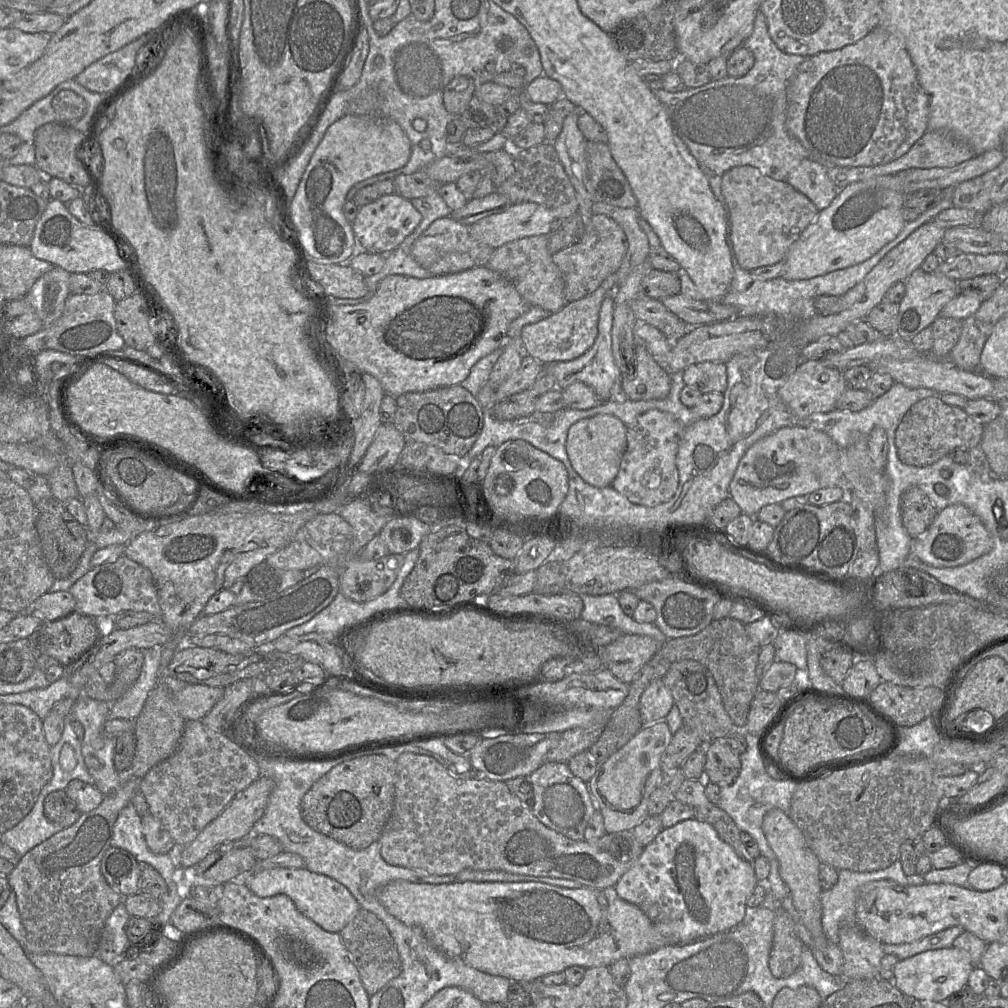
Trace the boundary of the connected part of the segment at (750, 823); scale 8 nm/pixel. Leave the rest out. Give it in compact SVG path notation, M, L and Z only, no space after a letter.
M745 733L745 739L747 749L740 754L741 769L739 775L733 783L720 788L720 799L717 805L729 814L740 831L747 832L755 839L760 855L765 856L770 862L771 860L777 860L777 857L763 832L763 817L767 811L773 808L778 808L789 814L791 798L798 784L783 777L782 780L773 779L766 771L766 761L762 756L757 735Z

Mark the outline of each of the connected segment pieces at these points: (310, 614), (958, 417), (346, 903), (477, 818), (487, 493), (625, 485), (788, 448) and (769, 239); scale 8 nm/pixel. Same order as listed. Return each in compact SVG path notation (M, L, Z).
M323 566L310 577L303 579L274 598L231 606L213 615L201 615L189 627L187 637L209 634L227 635L246 642L251 647L274 642L289 629L302 625L326 608L339 592L338 568Z
M940 394L924 398L906 412L895 432L897 455L903 463L911 466L928 466L949 455L956 448L970 450L981 443L984 425L969 416L963 408L950 406L940 399Z
M305 867L253 870L244 877L244 883L261 898L278 894L288 896L304 916L327 932L339 933L360 910L360 905L344 885Z
M404 752L399 755L397 763L397 782L395 787L394 806L382 833L379 838L381 845L381 856L383 859L395 866L411 869L425 870L432 875L456 874L464 869L474 870L496 870L506 871L512 874L520 874L536 877L554 877L559 879L574 880L581 883L584 887L601 889L614 887L619 879L625 874L638 860L644 847L637 841L633 832L625 830L621 832L606 833L596 841L572 840L545 826L533 814L529 805L522 802L517 796L512 794L505 782L493 781L485 777L466 777L454 778L445 767L431 757Z
M508 440L497 447L480 490L493 516L507 524L526 518L545 518L559 511L568 493L563 463L525 440Z
M651 409L639 415L634 426L627 428L626 450L610 486L638 505L654 507L669 501L678 488L676 455L684 428L683 423L669 412Z
M799 426L782 427L755 442L745 452L743 457L740 459L735 474L731 480L729 495L739 505L743 514L755 517L760 509L766 505L781 504L786 499L801 495L809 495L810 493L822 488L843 486L843 476L839 470L839 450L839 446L831 439L829 435L825 434L824 432Z
M736 166L724 173L721 191L728 210L728 240L738 264L747 271L782 261L792 244L816 219L819 210L801 192L786 181L764 176L752 166Z

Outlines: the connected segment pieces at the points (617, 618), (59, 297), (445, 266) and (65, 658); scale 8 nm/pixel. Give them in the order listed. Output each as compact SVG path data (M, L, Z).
M617 594L580 595L583 601L581 617L591 623L602 624L619 629L623 634L650 636L660 643L667 637L655 623L639 623L626 615L618 601Z
M54 266L43 274L27 294L28 301L43 322L43 326L58 320L64 310L69 291L70 272Z
M450 215L435 220L413 243L414 260L432 275L446 275L487 266L495 249L479 242L470 234L470 225L457 222Z
M83 613L44 623L28 637L37 655L48 655L66 665L78 659L97 638L97 620Z

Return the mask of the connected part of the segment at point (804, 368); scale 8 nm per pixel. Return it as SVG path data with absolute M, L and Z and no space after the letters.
M806 360L801 361L785 384L779 388L778 396L795 416L805 418L814 413L834 410L837 400L846 388L843 371L824 365L822 360Z

